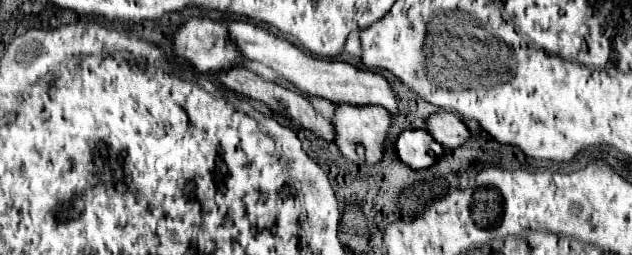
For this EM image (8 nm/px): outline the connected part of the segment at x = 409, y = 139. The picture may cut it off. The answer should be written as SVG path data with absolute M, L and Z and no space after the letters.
M425 129L403 131L393 145L397 157L411 169L427 169L443 153L443 147Z

